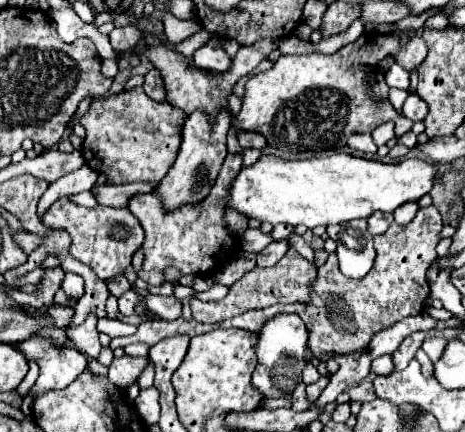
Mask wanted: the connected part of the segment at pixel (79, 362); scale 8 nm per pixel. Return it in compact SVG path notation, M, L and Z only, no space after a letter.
M30 338L16 348L26 356L26 360L36 360L40 366L40 376L32 388L32 392L22 400L22 412L30 416L34 394L42 394L46 390L60 390L68 386L84 368L88 360L74 346L56 346L50 340Z

